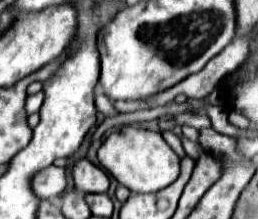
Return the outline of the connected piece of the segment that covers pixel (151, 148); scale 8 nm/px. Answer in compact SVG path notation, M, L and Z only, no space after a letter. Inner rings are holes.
M123 126L121 130L113 130L97 150L97 158L101 166L131 192L159 192L173 184L173 180L179 176L179 156L171 146L167 146L163 136L155 130L137 126Z

